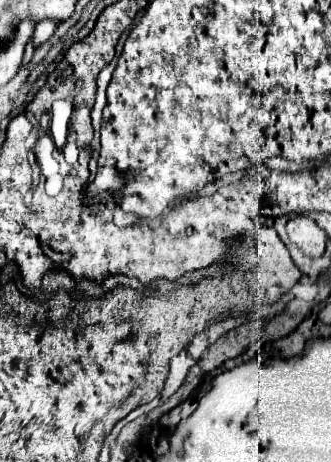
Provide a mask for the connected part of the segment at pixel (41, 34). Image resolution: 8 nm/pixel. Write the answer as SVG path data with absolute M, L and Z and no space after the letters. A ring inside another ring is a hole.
M39 21L37 23L37 27L35 27L35 33L33 33L33 43L35 43L35 47L39 47L39 45L43 45L45 41L49 41L49 37L53 35L53 31L55 31L55 27L57 27L57 21Z

